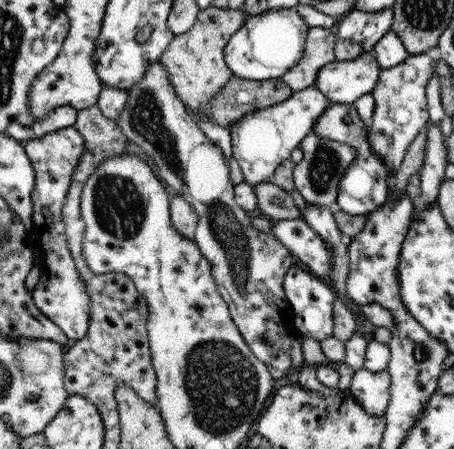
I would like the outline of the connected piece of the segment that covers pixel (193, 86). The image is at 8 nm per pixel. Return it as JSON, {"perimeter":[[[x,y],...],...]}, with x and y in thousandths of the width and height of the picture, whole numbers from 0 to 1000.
{"perimeter":[[[467,11],[441,20],[423,62],[412,73],[383,78],[368,111],[352,125],[350,134],[370,158],[388,212],[401,220],[407,243],[421,254],[445,252],[454,261],[463,258],[458,229],[513,167],[493,136],[493,105],[546,38],[533,18],[511,20]]]}

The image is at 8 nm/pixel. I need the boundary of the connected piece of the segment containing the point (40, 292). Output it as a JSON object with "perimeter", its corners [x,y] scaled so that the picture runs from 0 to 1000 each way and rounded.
{"perimeter":[[[163,278],[51,318],[77,383],[68,517],[84,563],[81,586],[90,595],[84,633],[75,639],[68,661],[84,688],[152,753],[152,764],[181,755],[198,724],[194,641],[176,619],[159,566],[150,557],[139,492],[139,459],[159,405],[159,388],[167,383],[176,352],[187,341],[185,321],[189,314]]]}

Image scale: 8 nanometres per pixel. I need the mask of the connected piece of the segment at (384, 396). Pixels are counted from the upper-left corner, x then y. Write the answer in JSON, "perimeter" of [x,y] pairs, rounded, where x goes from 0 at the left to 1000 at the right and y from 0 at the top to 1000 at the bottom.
{"perimeter":[[[789,822],[775,840],[773,882],[815,929],[848,929],[859,889],[861,837],[846,829]]]}

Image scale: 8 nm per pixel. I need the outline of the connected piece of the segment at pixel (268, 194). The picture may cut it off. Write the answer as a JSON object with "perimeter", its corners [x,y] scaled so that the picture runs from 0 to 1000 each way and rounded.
{"perimeter":[[[599,403],[564,410],[559,428],[568,445],[568,477],[617,492],[663,486],[661,465],[652,461],[639,428],[608,414]]]}

